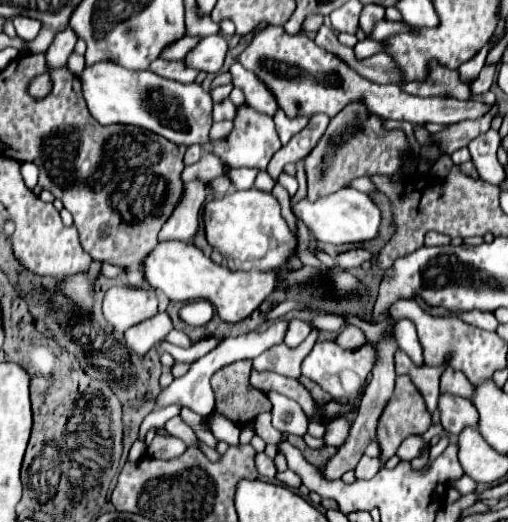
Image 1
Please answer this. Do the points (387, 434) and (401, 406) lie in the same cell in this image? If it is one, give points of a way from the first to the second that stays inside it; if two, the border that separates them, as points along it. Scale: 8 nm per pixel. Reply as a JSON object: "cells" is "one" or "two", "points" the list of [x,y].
{"cells":"one","points":[[397,421]]}

